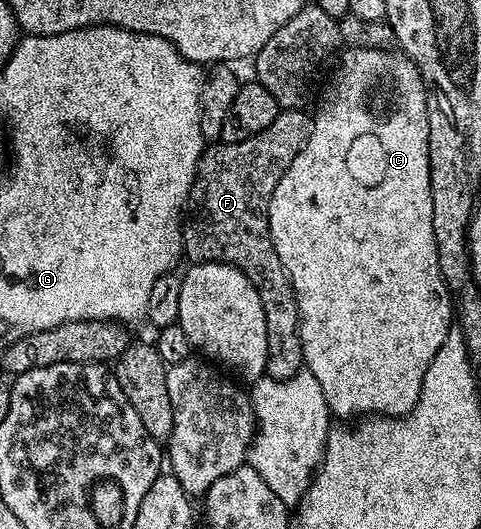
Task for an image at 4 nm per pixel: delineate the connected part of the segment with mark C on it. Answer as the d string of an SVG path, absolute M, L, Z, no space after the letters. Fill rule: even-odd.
M352 47L348 52L345 50L339 56L340 68L336 71L336 76L332 79L332 84L324 91L324 100L320 103L316 115L311 116L312 132L306 141L304 148L298 153L298 157L294 157L294 161L290 161L290 165L286 169L286 173L282 173L282 177L278 181L278 185L274 189L274 193L270 197L270 205L268 206L268 228L270 229L270 237L274 241L274 249L278 253L278 257L284 266L284 272L287 273L288 279L292 282L292 288L296 294L296 304L300 310L300 336L302 337L302 353L304 354L304 364L306 370L314 373L314 377L318 377L318 385L322 385L322 393L328 402L329 412L333 416L341 415L341 420L348 421L352 411L364 411L369 416L374 415L391 415L393 417L403 417L408 415L414 409L414 405L420 396L420 390L424 387L424 378L426 377L426 369L430 369L430 365L434 361L434 357L438 353L438 349L442 349L442 341L446 341L448 332L454 327L454 295L448 289L448 282L444 280L444 274L440 268L440 254L436 248L436 234L434 233L434 197L432 196L432 186L430 185L430 157L428 156L428 142L430 141L430 125L428 124L428 113L430 110L430 95L426 90L426 79L422 74L416 62L408 58L407 55L399 50L383 51L380 47Z

